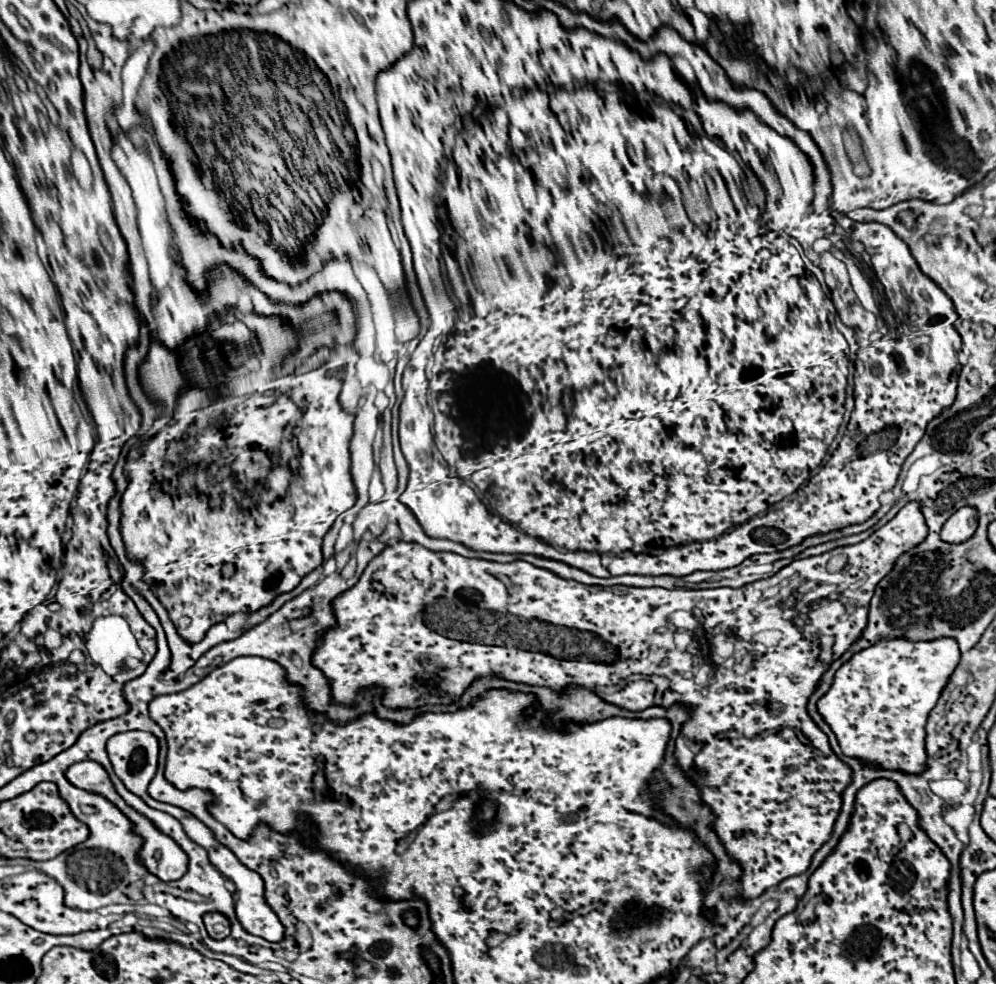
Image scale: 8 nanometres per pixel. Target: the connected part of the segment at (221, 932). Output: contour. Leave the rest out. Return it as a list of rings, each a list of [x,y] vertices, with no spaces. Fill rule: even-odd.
[[[208,912],[208,914],[204,916],[204,924],[206,924],[208,934],[210,934],[212,938],[216,938],[216,940],[222,940],[222,938],[226,938],[226,936],[230,934],[230,922],[228,922],[228,918],[226,918],[224,914],[220,914],[220,912]]]

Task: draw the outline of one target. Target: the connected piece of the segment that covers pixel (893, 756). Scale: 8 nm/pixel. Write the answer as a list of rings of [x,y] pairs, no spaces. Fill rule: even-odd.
[[[942,636],[924,642],[912,642],[908,638],[880,638],[872,646],[856,652],[846,664],[842,664],[836,670],[830,690],[818,700],[816,706],[824,722],[836,734],[840,748],[846,756],[856,756],[862,762],[878,764],[882,768],[918,774],[926,764],[924,724],[928,712],[938,702],[958,662],[960,662],[960,648],[954,638]]]

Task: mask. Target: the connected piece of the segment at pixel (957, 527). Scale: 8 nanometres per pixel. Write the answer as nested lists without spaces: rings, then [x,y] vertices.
[[[964,506],[952,514],[946,524],[942,526],[942,540],[958,544],[962,540],[968,540],[978,526],[978,510],[974,506]]]

